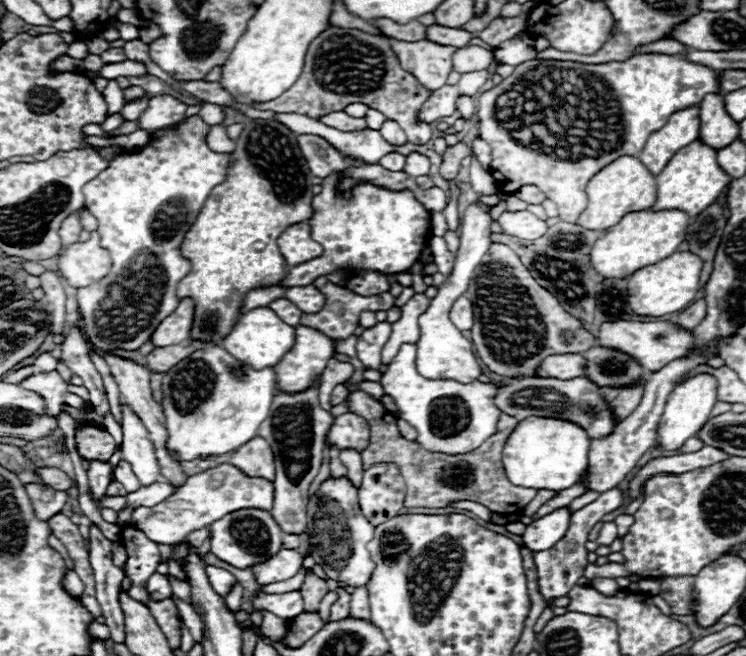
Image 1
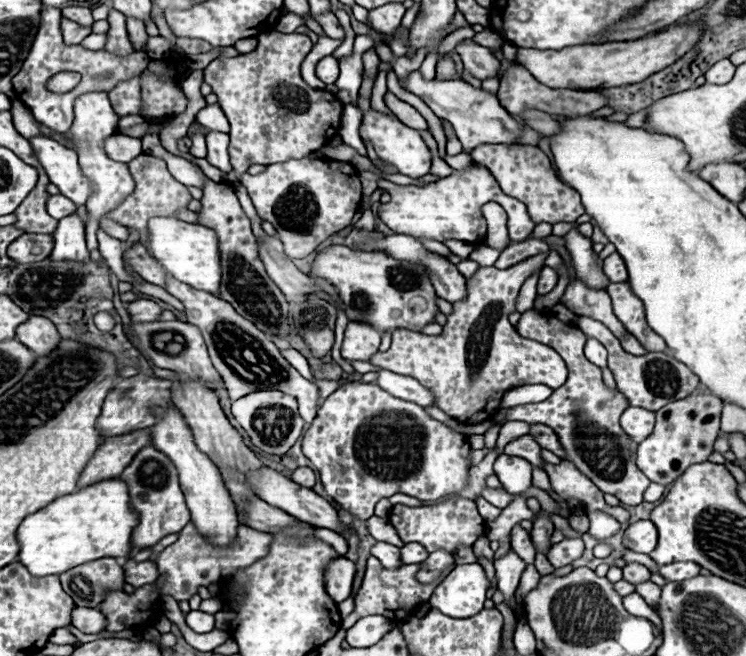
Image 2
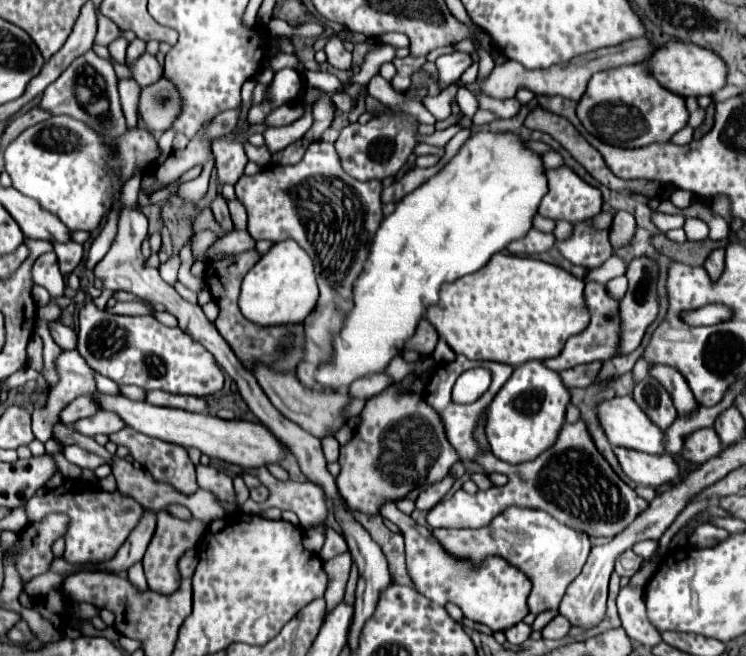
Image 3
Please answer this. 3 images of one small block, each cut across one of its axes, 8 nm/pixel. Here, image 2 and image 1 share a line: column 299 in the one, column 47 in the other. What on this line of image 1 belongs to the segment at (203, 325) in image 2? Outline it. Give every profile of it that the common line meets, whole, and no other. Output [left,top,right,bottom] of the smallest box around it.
[20,370,66,414]

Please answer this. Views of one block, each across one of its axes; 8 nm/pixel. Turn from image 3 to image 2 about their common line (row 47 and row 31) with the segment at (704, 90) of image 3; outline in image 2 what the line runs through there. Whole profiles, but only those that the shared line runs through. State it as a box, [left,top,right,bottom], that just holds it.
[516,22,702,90]

